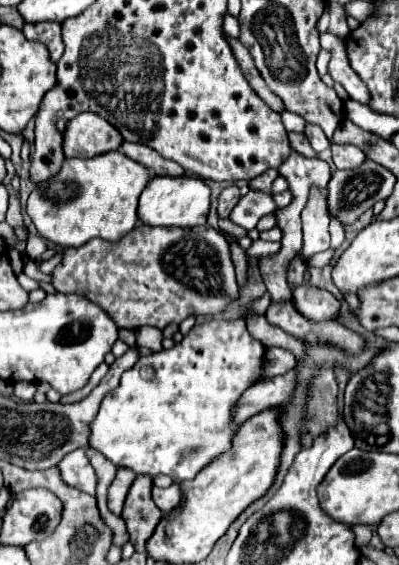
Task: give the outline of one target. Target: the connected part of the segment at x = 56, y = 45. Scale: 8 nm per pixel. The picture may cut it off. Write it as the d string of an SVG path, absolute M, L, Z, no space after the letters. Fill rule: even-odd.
M26 22L24 24L24 36L28 40L44 42L50 48L50 58L58 62L64 54L64 42L62 42L62 24L60 22Z

